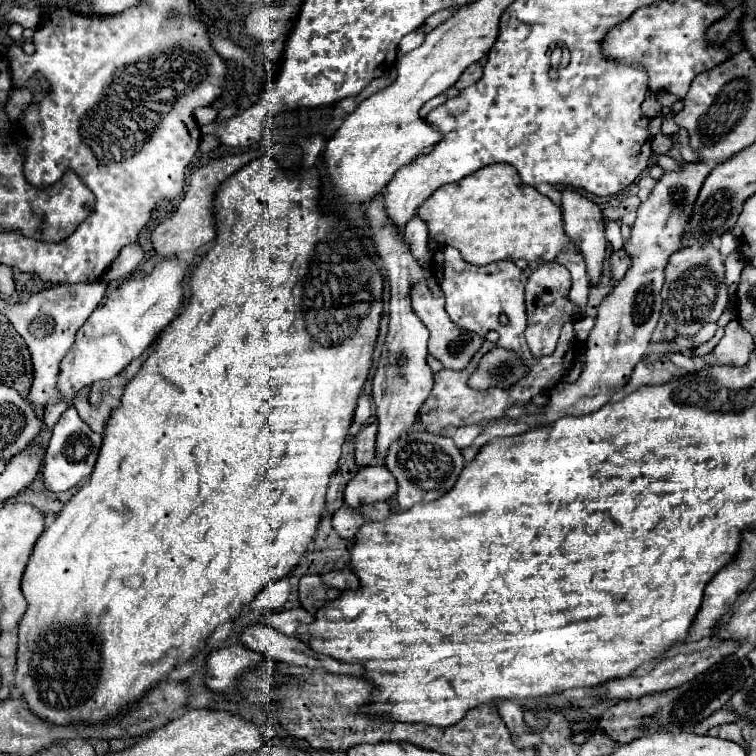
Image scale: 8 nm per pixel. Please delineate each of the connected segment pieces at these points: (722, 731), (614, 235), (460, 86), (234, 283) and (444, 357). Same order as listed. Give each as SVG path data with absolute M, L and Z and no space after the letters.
M738 722L714 726L714 728L710 728L710 732L708 732L708 734L710 734L710 736L720 736L720 738L726 738L726 740L732 740L732 742L736 742L736 744L740 744L740 746L748 748L748 746L746 746L746 742L744 742L744 738L742 738L740 724L738 724Z
M605 221L605 234L608 242L612 244L614 250L622 246L622 236L620 236L620 226L613 221Z
M472 64L472 66L468 66L468 68L464 70L462 78L460 78L452 88L454 88L454 90L464 90L466 86L472 86L480 76L482 76L482 66L480 66L480 64Z
M270 154L250 162L220 186L216 194L216 244L192 272L190 304L172 320L172 326L160 334L156 350L124 388L120 408L116 408L106 424L100 458L90 480L36 540L24 570L22 594L28 602L28 610L18 626L20 642L14 688L18 690L16 696L28 704L34 716L56 726L98 726L124 716L124 712L140 702L158 682L164 682L180 662L192 658L200 642L204 642L218 624L238 618L242 606L250 604L270 582L288 576L308 550L324 510L330 474L338 468L356 400L372 366L384 286L380 268L368 258L366 238L358 234L352 224L344 222L342 216L322 214L318 210L318 196L320 180L316 172L304 172L298 178L290 178Z
M430 278L428 282L420 282L420 286L416 286L416 290L412 292L412 310L424 322L424 326L430 330L428 352L432 356L436 356L438 360L442 360L444 368L452 368L452 370L466 368L468 362L474 358L474 354L480 350L484 338L478 334L472 334L472 332L460 330L450 320L450 316L444 310L444 294L442 294L442 290L434 278Z

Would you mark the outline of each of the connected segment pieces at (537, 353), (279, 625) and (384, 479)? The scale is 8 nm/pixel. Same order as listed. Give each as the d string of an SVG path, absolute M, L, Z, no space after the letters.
M544 262L540 264L528 278L525 288L526 310L528 310L528 328L526 328L526 342L534 358L550 356L556 348L560 328L564 322L576 322L580 318L578 308L568 300L570 290L570 272L566 266L558 262Z
M294 608L294 610L282 610L276 614L266 614L266 622L272 624L278 632L286 636L298 636L298 628L314 622L314 618L304 610L304 608Z
M380 464L358 468L356 476L344 490L344 500L350 508L360 508L378 500L390 500L398 492L398 482L390 470Z

